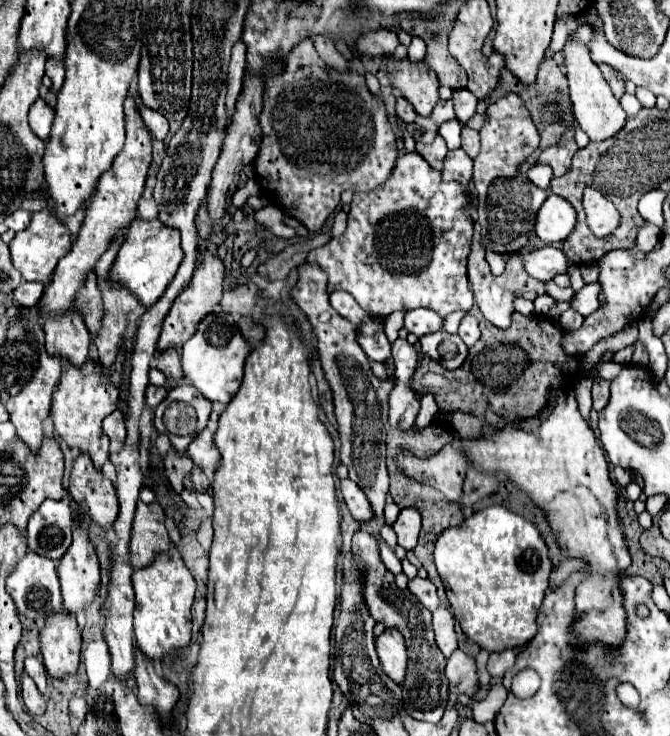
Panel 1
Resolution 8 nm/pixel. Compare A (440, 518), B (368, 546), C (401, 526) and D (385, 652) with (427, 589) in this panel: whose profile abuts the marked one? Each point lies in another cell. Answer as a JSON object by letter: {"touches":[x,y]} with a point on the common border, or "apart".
{"A":{"touches":[435,589]},"B":{"touches":[418,600]},"C":"apart","D":"apart"}

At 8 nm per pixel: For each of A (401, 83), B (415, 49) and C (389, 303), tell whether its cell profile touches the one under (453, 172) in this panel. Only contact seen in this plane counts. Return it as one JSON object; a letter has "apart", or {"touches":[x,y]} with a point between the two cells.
{"A":"apart","B":"apart","C":{"touches":[452,180]}}

